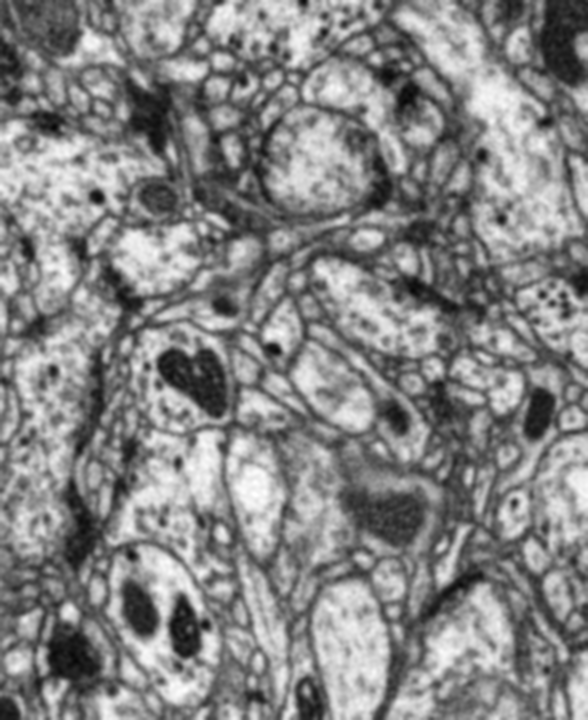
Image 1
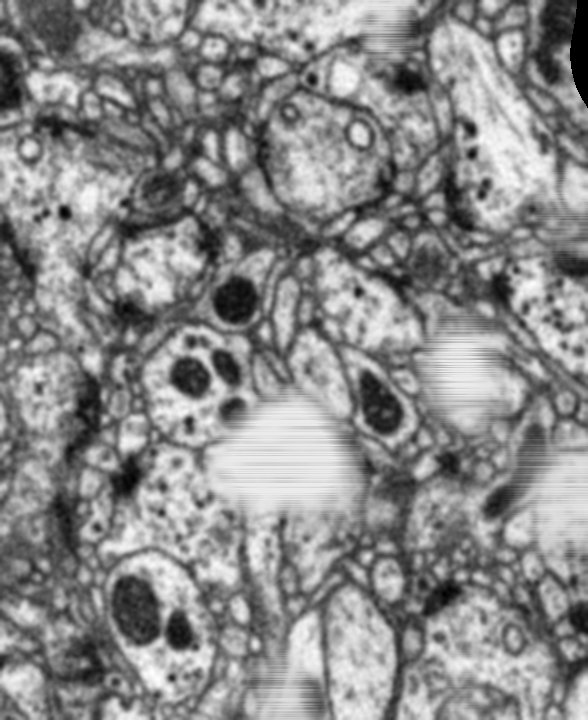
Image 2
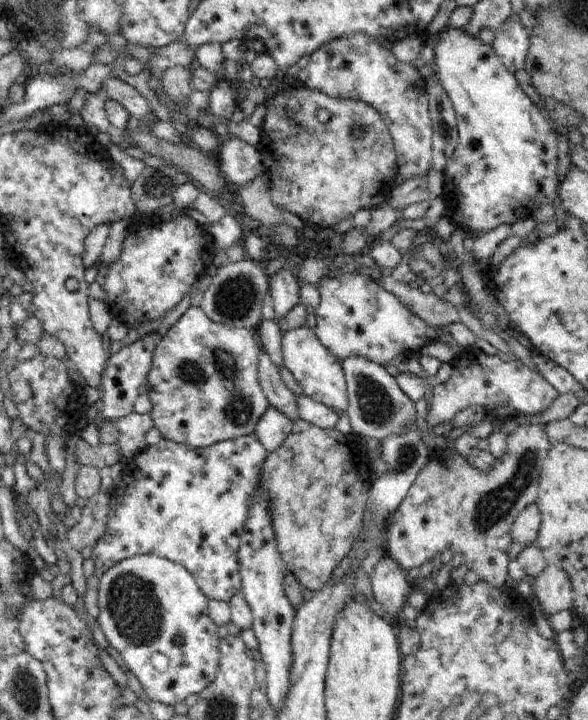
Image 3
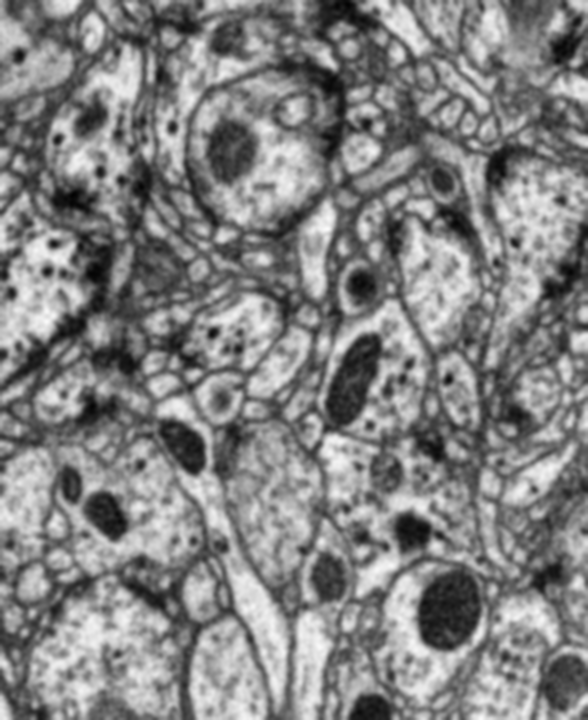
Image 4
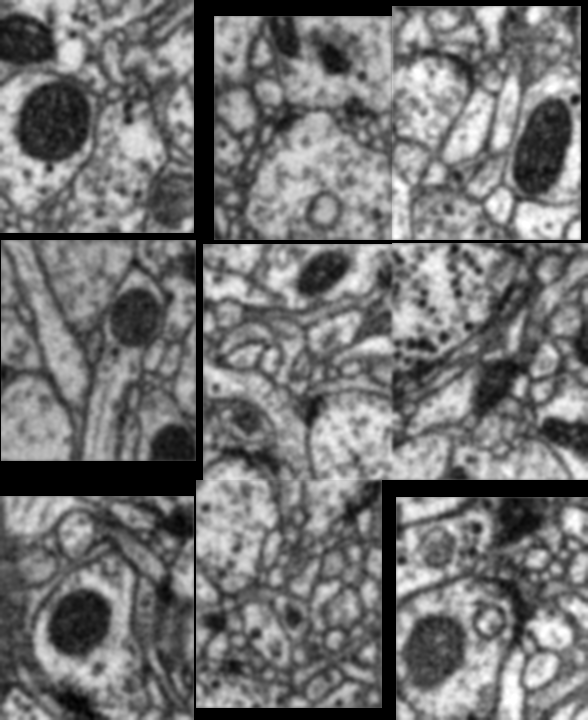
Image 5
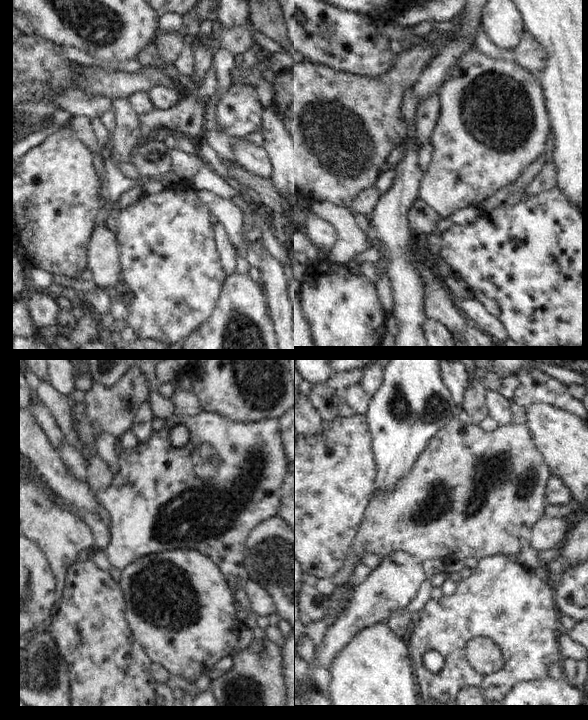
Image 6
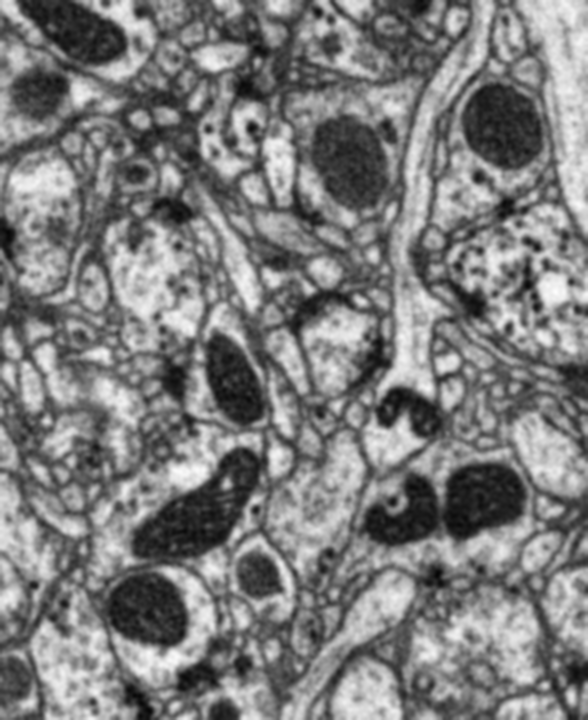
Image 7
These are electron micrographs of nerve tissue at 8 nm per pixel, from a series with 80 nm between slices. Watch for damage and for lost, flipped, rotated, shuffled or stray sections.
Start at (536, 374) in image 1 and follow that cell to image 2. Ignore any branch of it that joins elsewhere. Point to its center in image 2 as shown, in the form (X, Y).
(437, 505)

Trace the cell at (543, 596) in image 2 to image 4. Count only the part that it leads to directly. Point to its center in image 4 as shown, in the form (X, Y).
(34, 585)

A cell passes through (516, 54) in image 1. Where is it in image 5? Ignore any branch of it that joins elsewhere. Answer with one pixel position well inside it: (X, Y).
(74, 535)

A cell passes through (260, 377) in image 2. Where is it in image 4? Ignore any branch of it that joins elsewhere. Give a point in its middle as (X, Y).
(301, 400)

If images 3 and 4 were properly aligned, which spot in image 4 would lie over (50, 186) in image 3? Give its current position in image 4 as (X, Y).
(531, 201)

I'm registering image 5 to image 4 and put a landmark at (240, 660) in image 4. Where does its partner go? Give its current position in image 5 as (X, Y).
(45, 400)

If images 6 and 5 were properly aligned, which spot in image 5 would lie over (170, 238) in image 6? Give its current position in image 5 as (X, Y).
(226, 488)

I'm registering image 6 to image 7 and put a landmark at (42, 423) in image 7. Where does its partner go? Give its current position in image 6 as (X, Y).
(66, 404)

